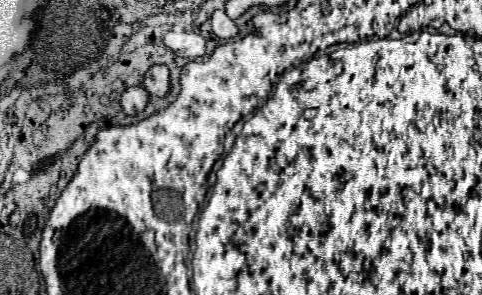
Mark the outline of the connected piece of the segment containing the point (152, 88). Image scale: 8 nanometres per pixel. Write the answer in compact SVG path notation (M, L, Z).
M153 65L145 75L143 87L155 97L165 97L169 93L169 89L171 89L169 69L165 65Z

